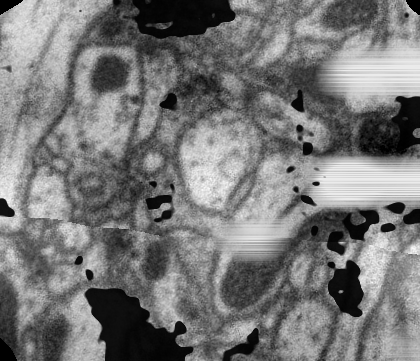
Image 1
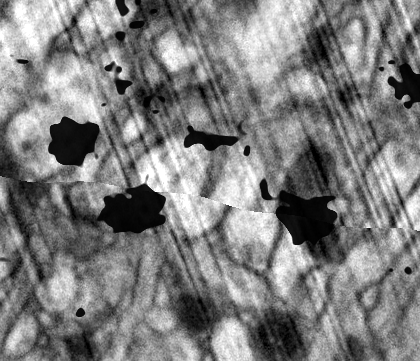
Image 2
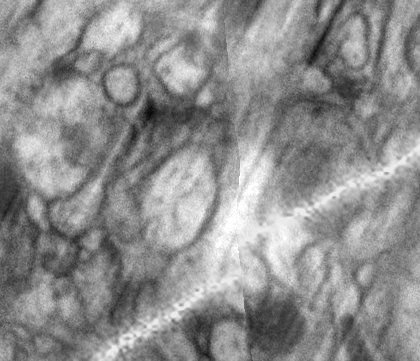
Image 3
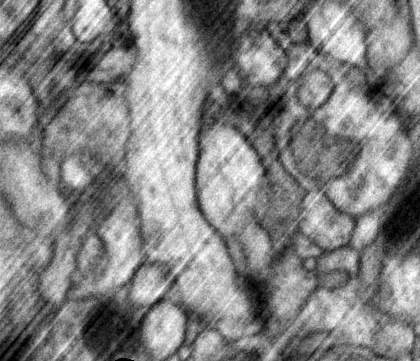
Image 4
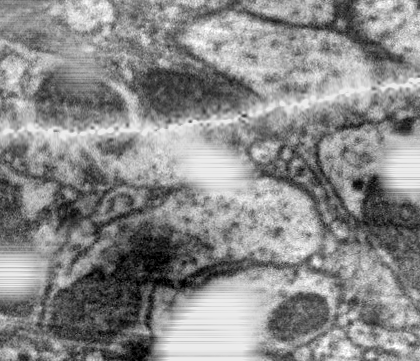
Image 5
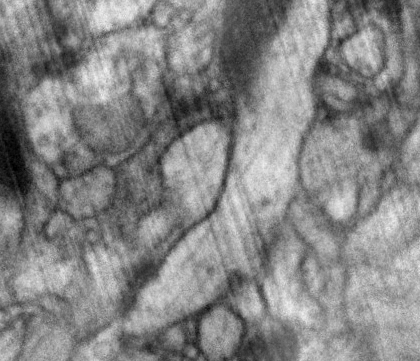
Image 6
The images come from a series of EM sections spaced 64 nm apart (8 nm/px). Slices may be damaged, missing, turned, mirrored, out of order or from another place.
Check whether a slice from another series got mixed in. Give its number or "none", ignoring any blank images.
5

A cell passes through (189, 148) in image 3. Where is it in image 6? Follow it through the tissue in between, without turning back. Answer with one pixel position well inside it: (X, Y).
(192, 169)

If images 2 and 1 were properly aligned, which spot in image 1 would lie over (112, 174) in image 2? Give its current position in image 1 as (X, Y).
(177, 115)

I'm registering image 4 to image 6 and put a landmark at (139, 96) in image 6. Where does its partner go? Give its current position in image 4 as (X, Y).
(298, 116)

